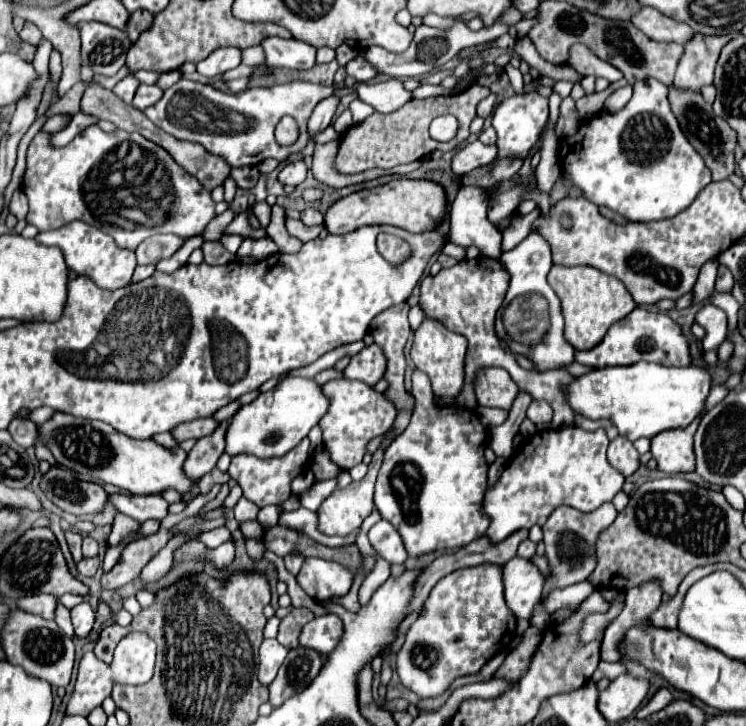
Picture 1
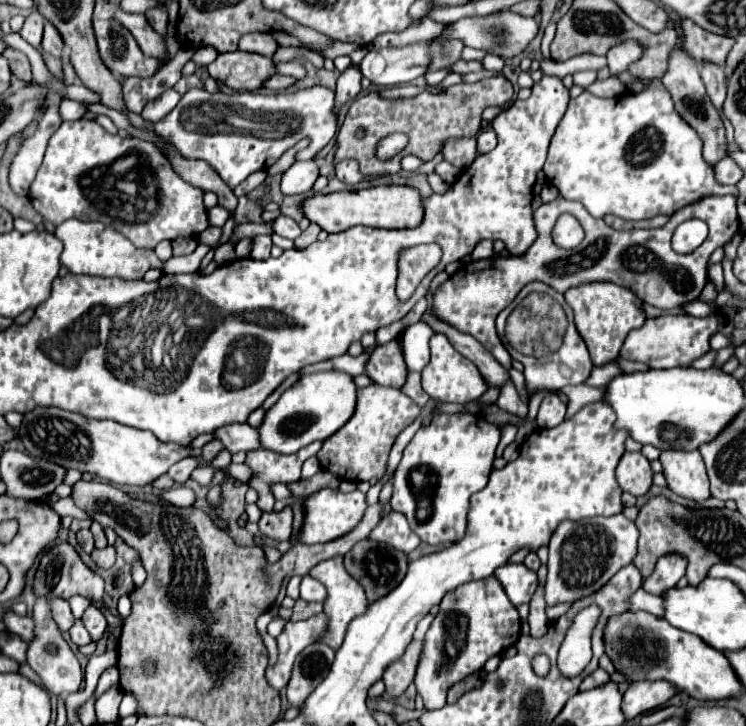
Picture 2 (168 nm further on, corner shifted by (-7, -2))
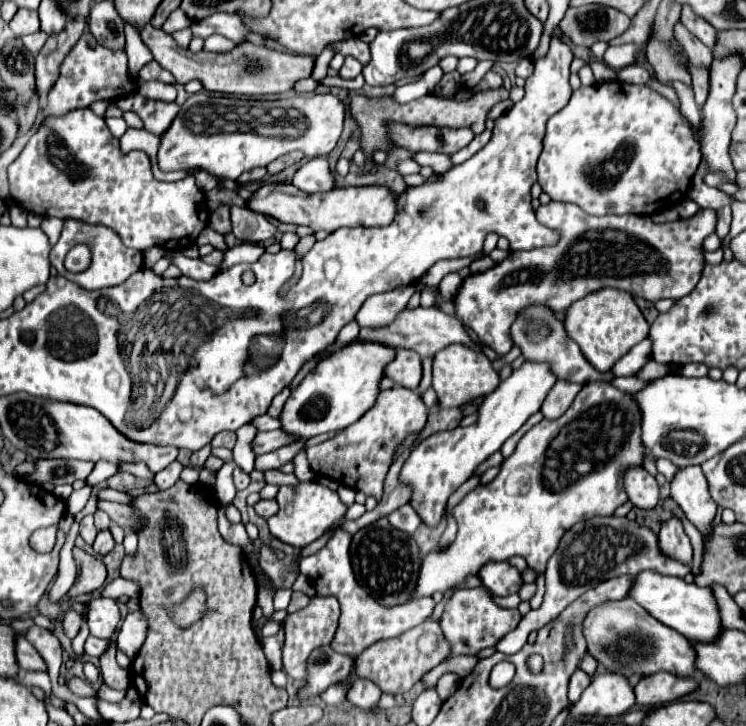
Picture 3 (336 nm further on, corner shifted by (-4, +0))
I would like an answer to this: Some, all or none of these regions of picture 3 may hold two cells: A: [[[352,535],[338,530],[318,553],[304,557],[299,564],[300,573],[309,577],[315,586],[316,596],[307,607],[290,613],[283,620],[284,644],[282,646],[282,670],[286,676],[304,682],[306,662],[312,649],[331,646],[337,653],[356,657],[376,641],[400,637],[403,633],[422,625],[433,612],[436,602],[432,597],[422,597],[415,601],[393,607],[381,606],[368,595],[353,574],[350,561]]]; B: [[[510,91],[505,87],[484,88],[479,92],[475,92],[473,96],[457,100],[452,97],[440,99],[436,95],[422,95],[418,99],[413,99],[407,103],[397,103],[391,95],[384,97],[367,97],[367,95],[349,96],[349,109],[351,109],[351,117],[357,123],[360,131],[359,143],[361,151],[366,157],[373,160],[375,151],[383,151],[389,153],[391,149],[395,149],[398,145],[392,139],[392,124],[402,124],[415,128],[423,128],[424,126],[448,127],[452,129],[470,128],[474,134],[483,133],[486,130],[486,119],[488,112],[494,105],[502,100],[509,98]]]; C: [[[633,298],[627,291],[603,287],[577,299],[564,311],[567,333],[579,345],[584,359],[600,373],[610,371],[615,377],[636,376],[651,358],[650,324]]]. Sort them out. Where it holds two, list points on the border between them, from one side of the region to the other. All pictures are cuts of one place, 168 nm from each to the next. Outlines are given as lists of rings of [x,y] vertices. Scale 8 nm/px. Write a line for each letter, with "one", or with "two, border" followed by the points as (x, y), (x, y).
A: two, border (316, 596), (332, 596), (339, 606), (337, 625), (329, 643), (330, 645)
B: one
C: two, border (647, 337), (634, 344), (610, 370)

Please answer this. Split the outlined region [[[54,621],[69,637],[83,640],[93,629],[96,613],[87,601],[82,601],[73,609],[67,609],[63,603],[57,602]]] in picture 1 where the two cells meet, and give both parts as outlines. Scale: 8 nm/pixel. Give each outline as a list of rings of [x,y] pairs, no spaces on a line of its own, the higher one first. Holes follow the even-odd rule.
[[[87,601],[70,609],[70,618],[75,633],[75,639],[83,640],[91,633],[96,621],[96,613]]]
[[[57,602],[54,612],[54,621],[56,625],[59,625],[59,628],[62,629],[64,633],[66,633],[69,637],[75,638],[70,618],[70,609],[67,609],[63,603]]]

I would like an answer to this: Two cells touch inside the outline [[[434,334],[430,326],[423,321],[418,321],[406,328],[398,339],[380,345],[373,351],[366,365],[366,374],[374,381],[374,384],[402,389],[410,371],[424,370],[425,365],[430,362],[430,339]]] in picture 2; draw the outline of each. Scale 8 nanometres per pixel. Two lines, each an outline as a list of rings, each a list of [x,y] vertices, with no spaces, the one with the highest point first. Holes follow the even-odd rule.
[[[418,321],[402,331],[398,340],[401,344],[401,349],[403,349],[404,360],[408,370],[424,370],[425,365],[430,362],[430,339],[434,334],[430,326],[423,321]]]
[[[398,339],[377,347],[366,365],[366,374],[374,384],[395,389],[402,389],[409,372]]]

